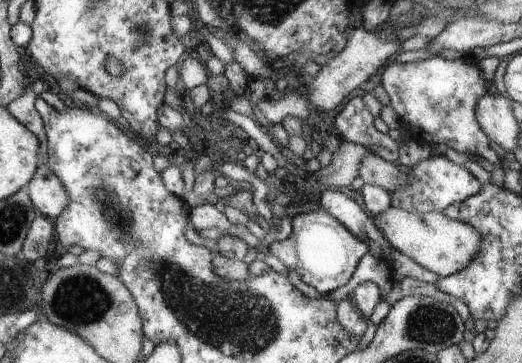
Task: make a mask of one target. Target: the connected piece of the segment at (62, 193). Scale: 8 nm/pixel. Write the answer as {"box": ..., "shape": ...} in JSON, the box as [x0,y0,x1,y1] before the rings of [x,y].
{"box":[27,164,71,220],"shape":[[[41,164],[35,177],[27,185],[30,200],[38,214],[56,220],[71,204],[67,184],[47,165]]]}

